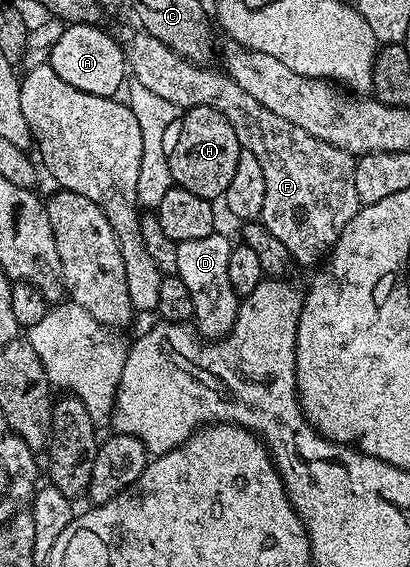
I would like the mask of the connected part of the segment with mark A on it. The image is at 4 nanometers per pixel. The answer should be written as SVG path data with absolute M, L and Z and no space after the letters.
M95 23L68 24L63 30L61 39L53 43L49 64L61 79L75 87L77 91L114 98L123 85L123 76L126 78L129 73L127 58L118 40L97 26Z

